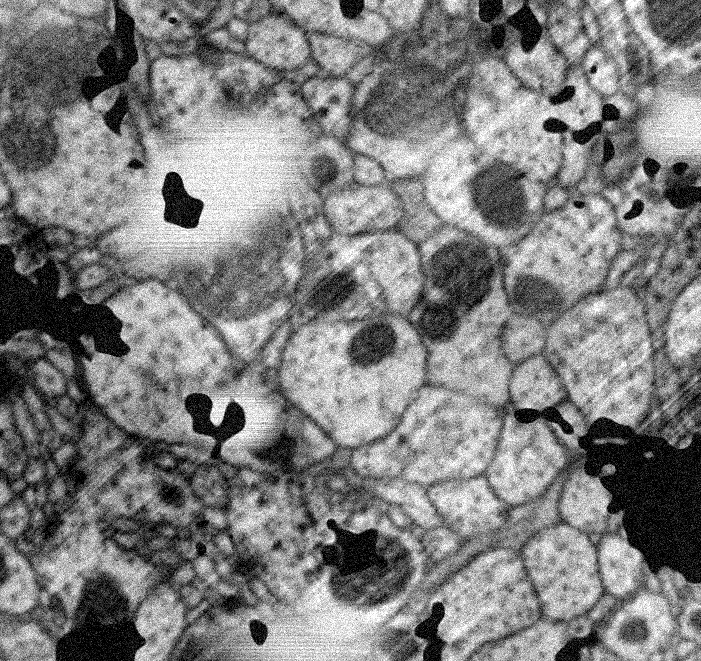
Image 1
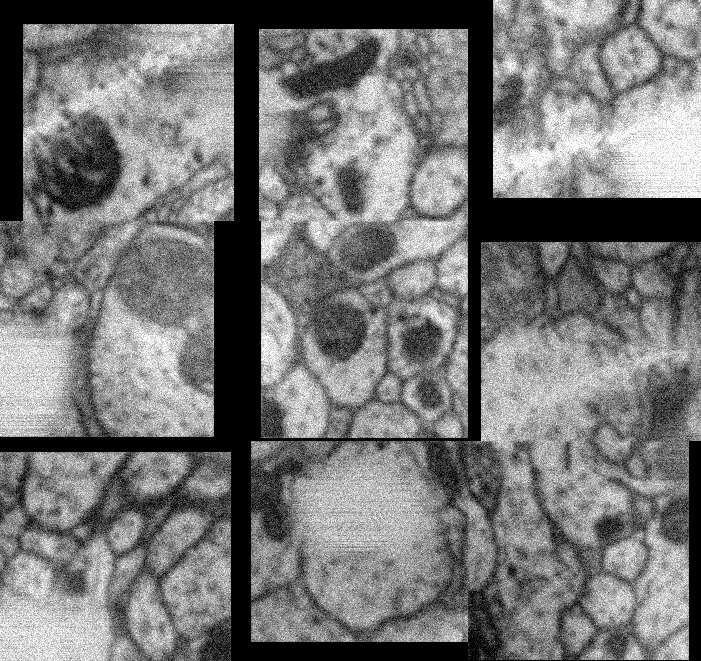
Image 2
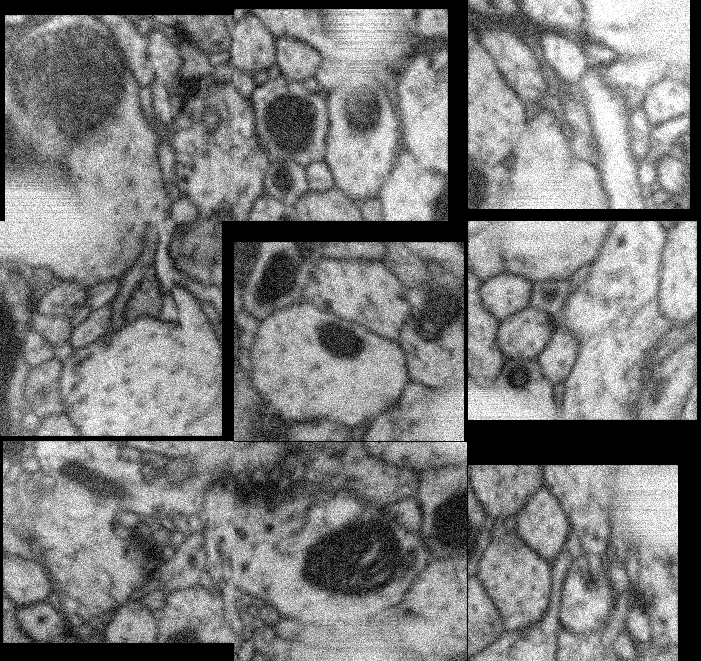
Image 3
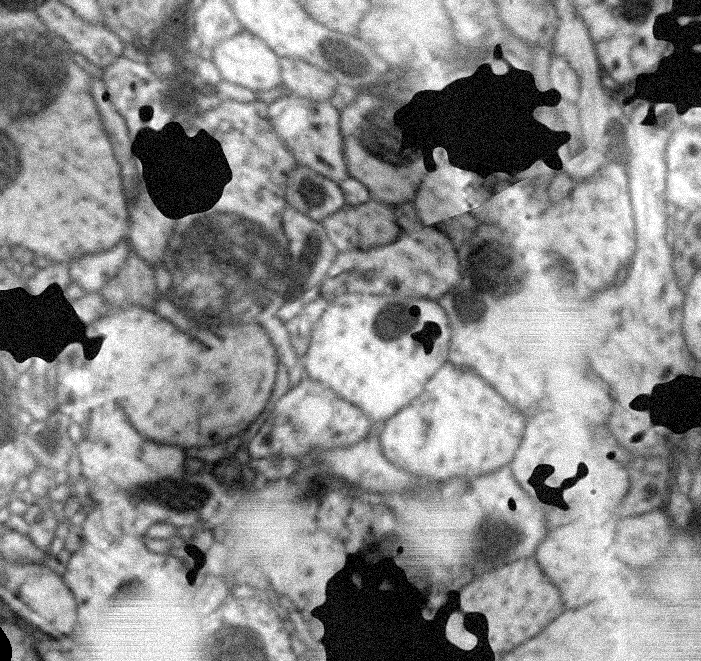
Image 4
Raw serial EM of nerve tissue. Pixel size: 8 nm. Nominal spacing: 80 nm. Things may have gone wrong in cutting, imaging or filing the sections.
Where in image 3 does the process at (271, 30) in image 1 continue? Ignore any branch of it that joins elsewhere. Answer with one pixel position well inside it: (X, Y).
(250, 47)

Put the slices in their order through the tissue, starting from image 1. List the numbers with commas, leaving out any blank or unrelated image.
1, 4, 2, 3

